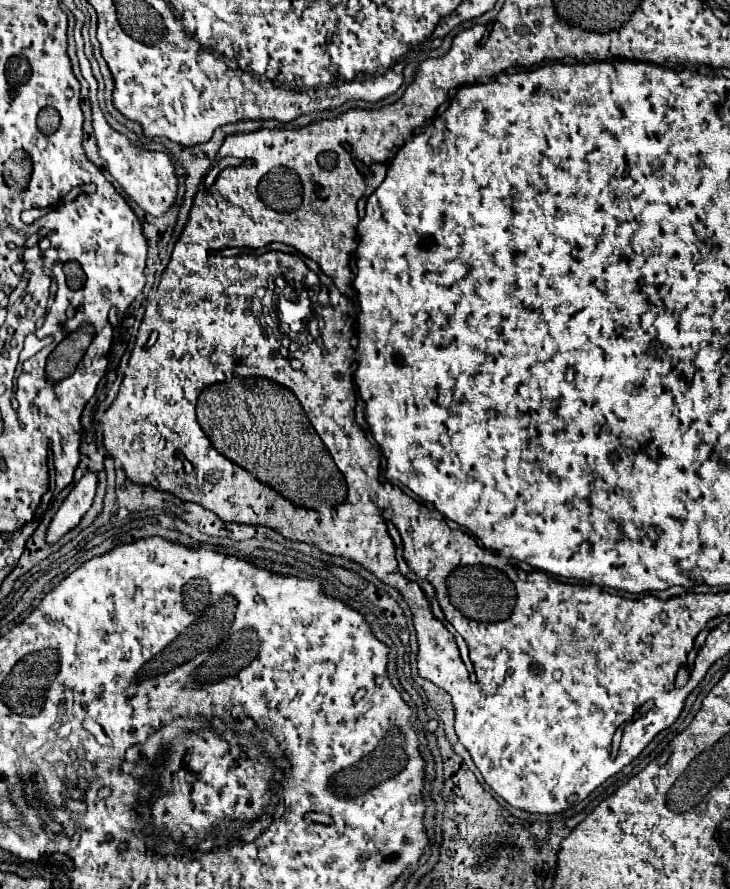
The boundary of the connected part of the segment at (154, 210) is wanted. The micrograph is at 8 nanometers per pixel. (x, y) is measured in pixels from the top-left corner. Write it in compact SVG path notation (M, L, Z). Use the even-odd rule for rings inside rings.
M77 51L79 57L79 65L81 65L81 73L85 77L85 81L89 83L89 101L91 101L91 111L93 111L93 133L97 139L97 147L99 147L99 155L101 159L107 163L107 171L115 177L115 181L125 189L125 193L149 215L159 217L163 215L175 201L175 193L177 193L177 179L173 173L173 163L169 159L167 153L161 151L145 151L145 149L137 149L135 145L129 143L129 139L125 139L125 135L113 131L109 127L109 123L105 121L99 103L97 103L97 81L91 73L91 65L85 57L83 51Z

